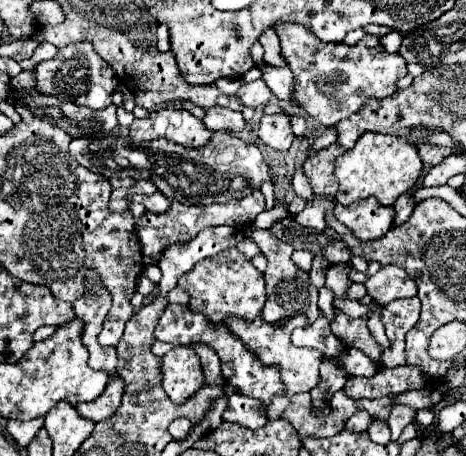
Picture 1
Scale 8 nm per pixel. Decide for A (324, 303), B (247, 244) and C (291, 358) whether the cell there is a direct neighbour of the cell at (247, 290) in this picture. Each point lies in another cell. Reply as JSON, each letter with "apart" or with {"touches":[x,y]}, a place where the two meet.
{"A":"apart","B":{"touches":[242,253]},"C":{"touches":[241,320]}}

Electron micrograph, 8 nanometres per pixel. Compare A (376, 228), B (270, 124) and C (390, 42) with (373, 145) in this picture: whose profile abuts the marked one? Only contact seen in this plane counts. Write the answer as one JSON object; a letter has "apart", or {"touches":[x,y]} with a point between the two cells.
{"A":{"touches":[365,198]},"B":"apart","C":"apart"}

